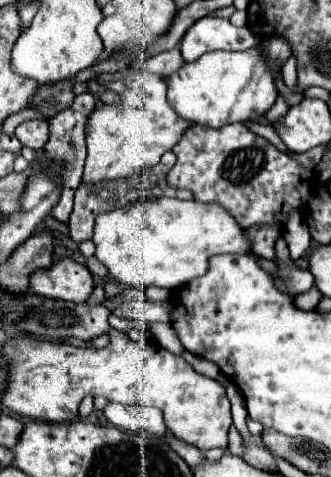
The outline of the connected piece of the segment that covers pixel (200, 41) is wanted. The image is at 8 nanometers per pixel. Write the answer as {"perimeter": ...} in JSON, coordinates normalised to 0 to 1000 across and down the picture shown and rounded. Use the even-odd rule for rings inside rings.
{"perimeter":[[[619,34],[601,38],[553,75],[547,84],[547,113],[559,122],[559,130],[583,130],[595,126],[607,113],[619,109],[644,109],[644,105],[752,105],[758,96],[776,96],[782,80],[764,75],[764,67],[752,59],[716,59],[704,55],[692,42],[680,38],[650,38],[650,34]]]}

